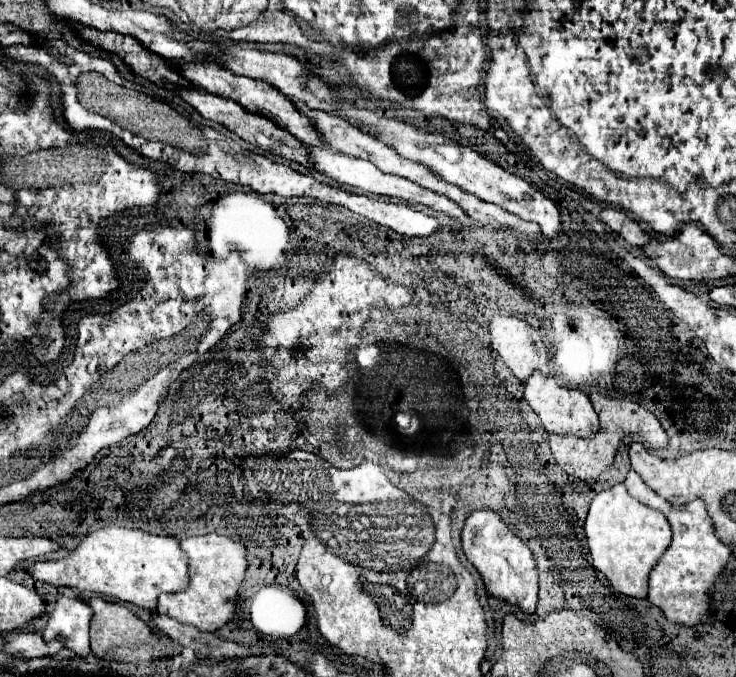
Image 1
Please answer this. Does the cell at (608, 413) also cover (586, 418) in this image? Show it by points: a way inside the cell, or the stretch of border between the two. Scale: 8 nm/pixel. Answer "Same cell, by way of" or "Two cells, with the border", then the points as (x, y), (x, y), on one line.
Two cells, with the border (550, 434), (588, 438), (594, 437), (599, 432), (600, 420), (590, 401), (589, 392)

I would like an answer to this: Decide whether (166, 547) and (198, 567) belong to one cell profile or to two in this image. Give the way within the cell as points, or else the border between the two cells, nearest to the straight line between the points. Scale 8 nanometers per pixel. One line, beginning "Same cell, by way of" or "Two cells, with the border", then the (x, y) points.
Two cells, with the border (155, 611), (161, 594), (182, 592), (190, 584), (188, 556), (181, 550), (180, 541)

